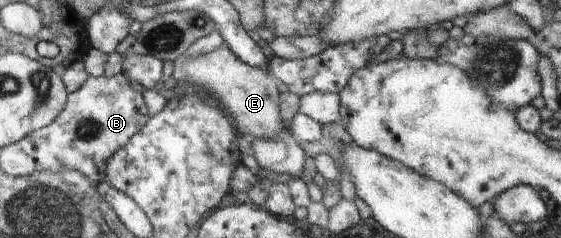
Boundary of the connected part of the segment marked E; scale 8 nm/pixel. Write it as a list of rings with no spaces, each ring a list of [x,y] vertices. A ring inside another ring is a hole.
[[[226,45],[203,56],[181,57],[174,62],[174,78],[192,84],[203,94],[216,96],[235,116],[240,134],[249,139],[278,139],[285,128],[274,75],[240,60]]]

